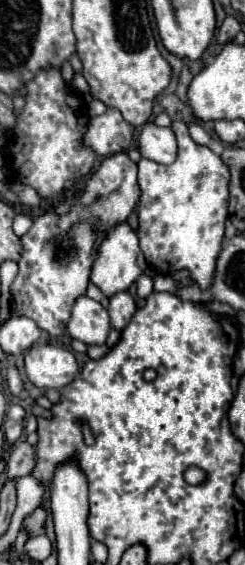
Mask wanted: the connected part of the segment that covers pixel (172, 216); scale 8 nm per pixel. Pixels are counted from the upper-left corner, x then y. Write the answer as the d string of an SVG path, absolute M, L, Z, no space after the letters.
M173 122L171 128L179 142L177 160L169 166L155 164L149 158L139 160L139 188L141 188L141 198L139 198L139 206L137 206L139 246L151 268L153 268L153 264L165 264L163 268L167 268L169 274L173 274L175 270L187 270L191 274L191 280L201 290L207 290L207 286L211 286L211 278L215 276L215 262L217 262L221 242L224 239L225 220L229 217L229 190L227 190L229 168L207 146L197 144L189 136L189 128L183 122Z

